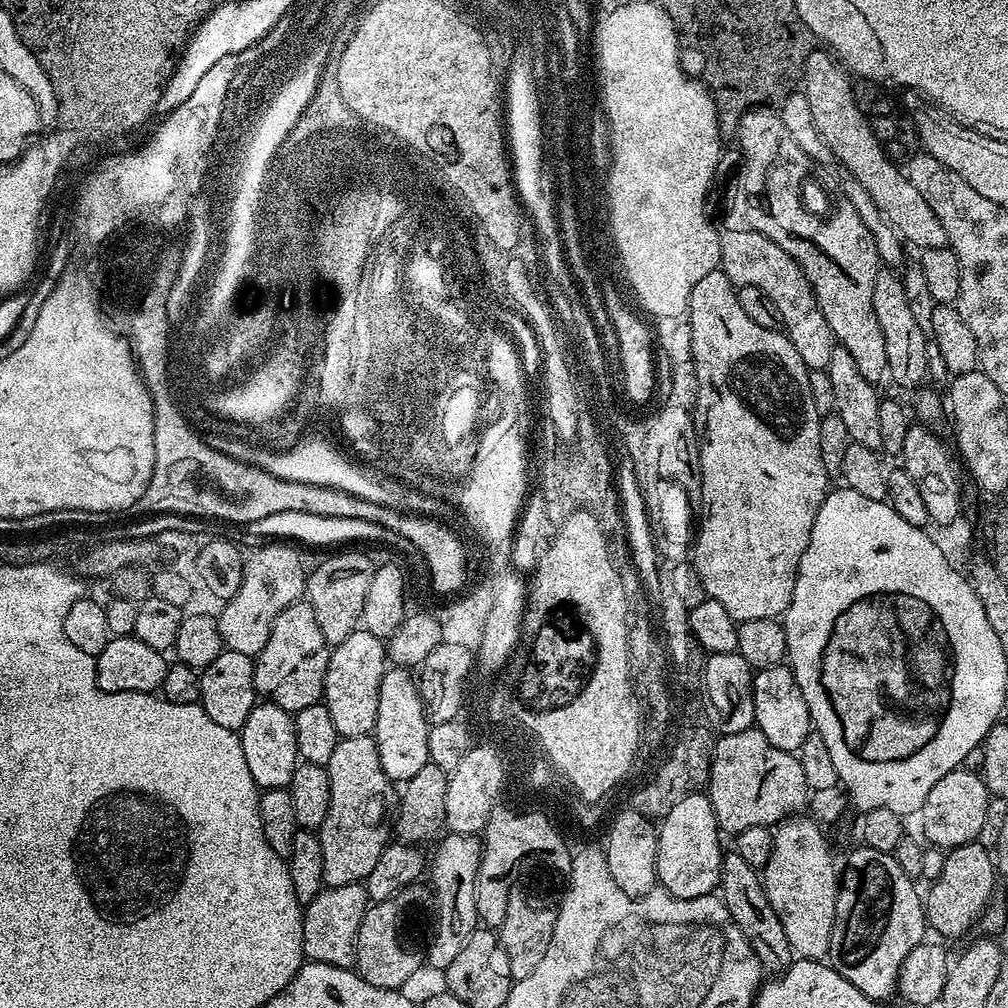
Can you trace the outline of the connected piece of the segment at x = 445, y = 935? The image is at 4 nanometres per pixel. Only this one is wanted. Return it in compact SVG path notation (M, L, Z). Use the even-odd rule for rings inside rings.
M448 832L445 840L436 848L436 853L430 856L430 872L432 868L432 888L436 908L436 920L440 923L440 936L436 936L426 948L426 960L437 970L443 970L454 962L454 958L462 951L464 941L478 927L476 915L476 883L480 859L484 853L479 835L458 834Z

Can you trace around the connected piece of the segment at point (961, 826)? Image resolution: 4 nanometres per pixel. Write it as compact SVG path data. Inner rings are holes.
M963 766L954 769L938 782L934 782L934 790L926 794L926 802L920 807L918 819L920 828L924 831L923 839L931 847L945 850L979 841L984 832L984 823L988 820L988 803L988 787L979 771Z

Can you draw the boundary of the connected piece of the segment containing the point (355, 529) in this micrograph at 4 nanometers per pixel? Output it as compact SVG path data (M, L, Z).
M287 511L285 513L270 514L267 518L260 518L255 522L245 525L244 530L256 538L262 538L261 540L289 540L295 543L302 542L304 544L310 544L312 546L330 546L332 544L352 541L378 542L390 546L396 551L406 555L410 563L405 563L404 568L409 575L412 573L426 576L429 572L429 564L408 538L396 534L394 530L387 530L384 526L377 526L374 522L356 521L354 518L323 517L322 514Z

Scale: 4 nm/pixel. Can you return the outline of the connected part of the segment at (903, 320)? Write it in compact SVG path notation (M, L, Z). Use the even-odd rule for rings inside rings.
M882 270L874 278L874 314L878 318L878 326L882 326L882 338L886 338L886 362L890 380L904 388L916 390L929 375L927 346L930 340L914 322L901 277L894 273L892 270Z

